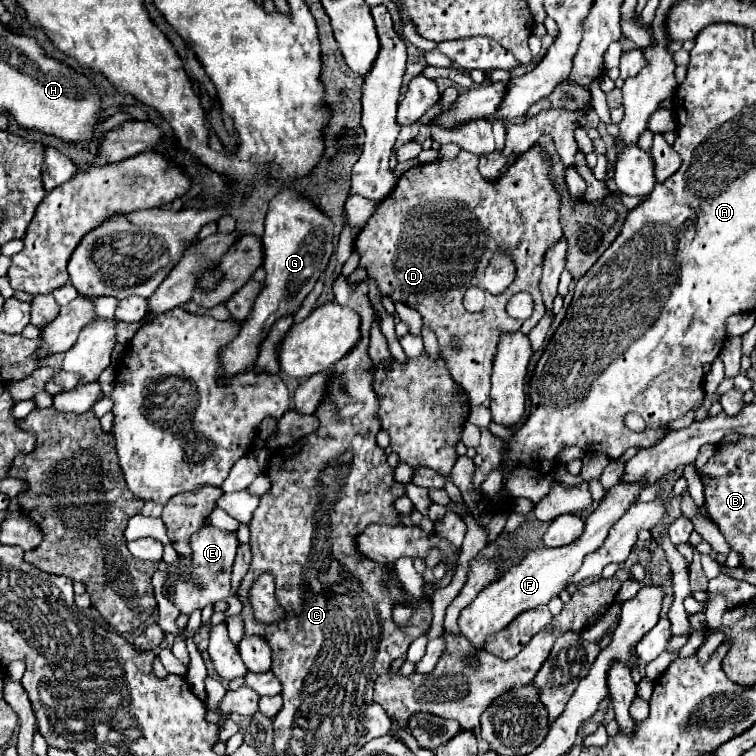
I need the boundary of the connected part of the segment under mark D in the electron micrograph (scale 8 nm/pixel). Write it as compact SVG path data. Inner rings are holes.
M534 146L524 152L524 156L516 160L508 174L500 178L500 182L484 180L478 172L478 158L464 150L452 160L436 160L432 164L414 166L398 178L394 192L384 198L378 212L370 216L370 220L354 240L354 248L362 256L360 266L368 268L368 280L378 282L382 296L388 294L394 302L404 300L420 312L424 326L436 332L440 352L452 372L452 378L468 394L470 406L482 406L484 400L488 400L490 396L490 374L500 336L508 332L530 334L530 330L544 316L544 302L538 288L542 276L542 262L548 248L562 238L560 200L548 174L550 160L546 158L542 146ZM498 248L504 248L514 258L516 280L504 294L488 296L490 302L486 302L486 308L482 312L468 312L462 306L462 296L470 286L480 284L480 278L484 276L484 266L498 252ZM518 292L530 292L534 298L534 314L528 320L516 320L506 314L508 300ZM454 340L460 342L458 350L452 348Z

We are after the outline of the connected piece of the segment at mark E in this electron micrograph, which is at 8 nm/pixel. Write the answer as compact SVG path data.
M206 526L192 536L190 546L192 546L192 560L180 558L182 578L172 584L172 588L176 588L176 594L168 594L168 590L164 590L166 598L170 598L182 610L182 614L192 614L196 608L204 608L206 604L214 604L218 600L226 600L234 604L236 598L232 596L230 574L238 548L236 534L218 530L214 526Z

